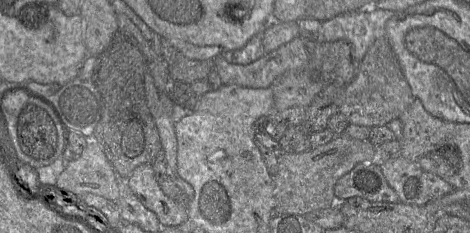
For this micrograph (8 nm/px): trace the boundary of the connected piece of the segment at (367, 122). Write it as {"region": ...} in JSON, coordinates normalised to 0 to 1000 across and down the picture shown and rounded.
{"region":[[[809,163],[785,202],[764,279],[764,300],[755,339],[734,373],[732,438],[723,459],[721,485],[736,502],[743,532],[787,549],[819,541],[832,515],[847,511],[883,425],[828,176],[823,163]]]}

